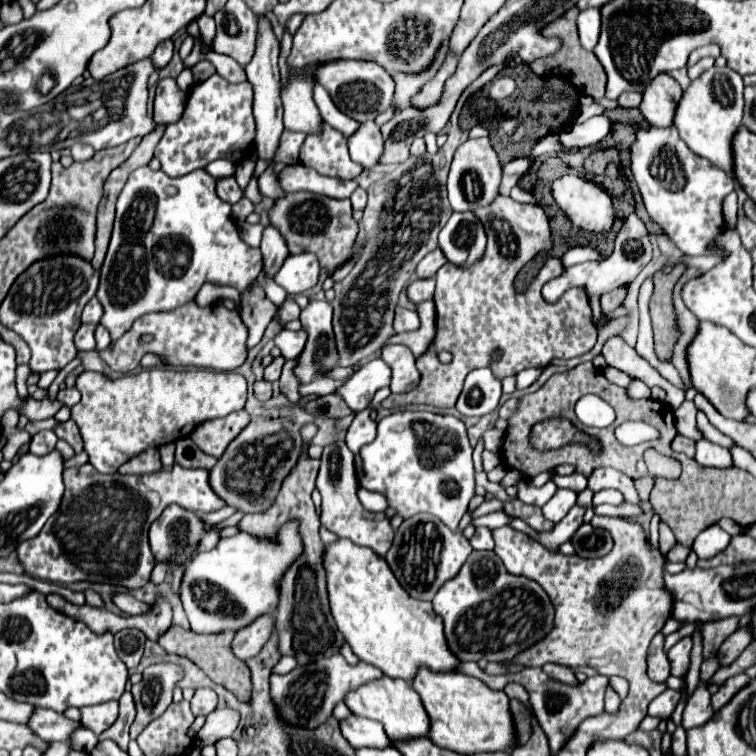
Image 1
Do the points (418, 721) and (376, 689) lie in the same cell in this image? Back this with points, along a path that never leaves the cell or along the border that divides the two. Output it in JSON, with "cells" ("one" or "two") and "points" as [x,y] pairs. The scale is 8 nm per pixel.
{"cells":"one","points":[[392,707]]}

